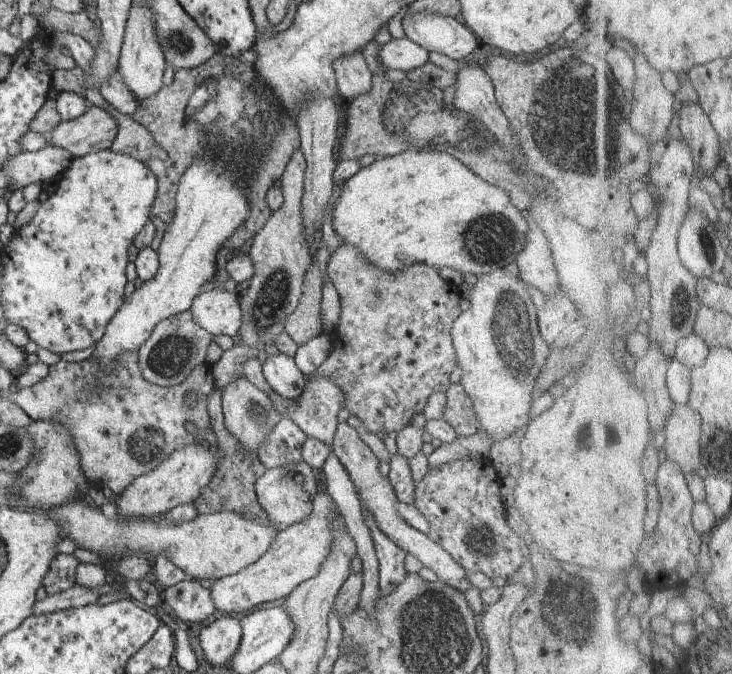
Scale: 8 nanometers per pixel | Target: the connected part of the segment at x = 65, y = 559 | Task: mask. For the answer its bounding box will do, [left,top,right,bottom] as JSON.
[42,553,79,595]

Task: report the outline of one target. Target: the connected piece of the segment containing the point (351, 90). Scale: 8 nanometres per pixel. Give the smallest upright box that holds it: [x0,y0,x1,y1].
[334,53,373,101]

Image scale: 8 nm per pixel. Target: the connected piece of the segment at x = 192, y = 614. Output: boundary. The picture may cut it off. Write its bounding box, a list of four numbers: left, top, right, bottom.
[161,579,217,622]

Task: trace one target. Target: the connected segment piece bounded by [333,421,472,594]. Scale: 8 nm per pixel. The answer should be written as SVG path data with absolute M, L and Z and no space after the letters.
M340 422L335 434L333 448L336 456L348 471L352 482L355 484L357 492L361 498L363 506L371 513L376 524L381 531L390 539L398 548L401 548L406 554L414 555L422 561L424 567L433 570L437 574L438 580L462 591L464 594L472 586L465 568L437 542L434 542L426 534L412 527L408 522L402 519L402 515L396 509L399 498L394 490L393 484L388 477L380 474L380 460L372 453L372 450L366 445L356 427L348 425L346 422Z

